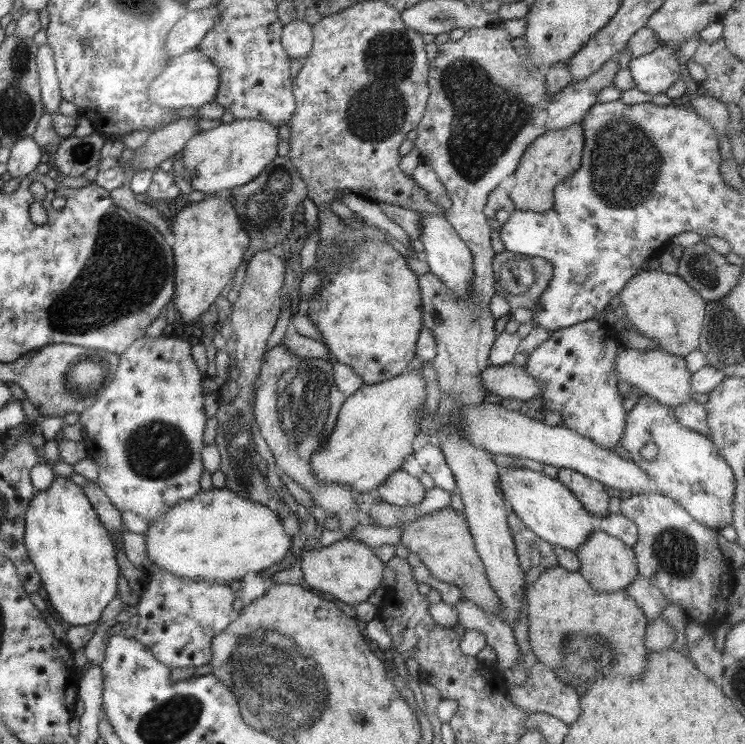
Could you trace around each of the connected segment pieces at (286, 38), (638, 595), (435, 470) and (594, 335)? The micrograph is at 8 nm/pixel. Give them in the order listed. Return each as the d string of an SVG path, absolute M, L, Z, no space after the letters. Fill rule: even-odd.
M294 21L284 25L281 43L290 58L306 58L314 42L313 28L304 21Z
M636 576L625 590L642 609L648 622L661 617L662 611L669 604L664 593L644 576Z
M428 443L428 446L420 448L414 456L418 464L434 479L436 487L448 492L456 491L456 479L444 454L440 454L440 446L436 446L436 443L435 446L430 446Z
M595 317L552 332L546 341L529 354L528 362L523 367L528 375L540 381L542 385L540 397L542 397L545 409L561 414L565 427L593 440L604 450L614 451L620 443L620 438L624 436L627 426L627 412L623 406L624 398L620 396L618 389L619 378L616 370L616 357L622 347L619 332L614 325L602 326Z

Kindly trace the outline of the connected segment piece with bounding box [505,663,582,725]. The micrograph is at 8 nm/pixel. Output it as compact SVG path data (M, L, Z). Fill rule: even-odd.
M537 663L530 670L522 691L509 687L505 701L512 702L524 712L544 712L570 725L582 712L579 698L549 667Z

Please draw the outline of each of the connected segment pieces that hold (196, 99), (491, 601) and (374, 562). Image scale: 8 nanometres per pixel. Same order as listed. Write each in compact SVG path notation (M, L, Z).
M199 48L189 50L188 52L172 57L168 66L160 76L156 76L148 86L148 99L156 105L178 109L182 111L186 108L200 108L208 102L214 101L216 92L220 88L220 73L216 65L210 61L200 51Z
M448 506L445 509L430 512L414 522L400 524L400 527L402 527L402 538L398 545L406 545L410 553L419 556L426 568L430 570L432 577L457 586L462 590L463 598L494 615L500 615L502 610L500 597L496 595L496 591L487 579L485 566L475 548L473 536L463 515L457 514Z
M344 538L324 548L304 550L299 562L304 582L310 590L326 597L333 596L352 605L366 602L372 596L372 593L382 585L383 572L386 569L382 559L374 555L373 549L354 538Z

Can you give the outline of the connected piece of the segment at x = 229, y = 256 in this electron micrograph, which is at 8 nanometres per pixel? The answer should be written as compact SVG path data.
M228 193L208 196L205 200L190 203L189 207L175 211L172 232L175 235L174 245L171 246L176 260L174 306L181 316L181 320L190 328L198 318L214 304L225 286L235 277L236 268L243 261L244 253L250 246L248 232L244 232L243 223L239 220L234 206L231 204L233 196Z

